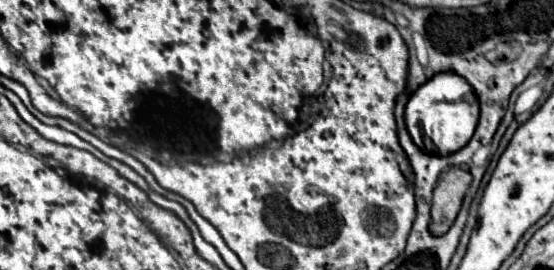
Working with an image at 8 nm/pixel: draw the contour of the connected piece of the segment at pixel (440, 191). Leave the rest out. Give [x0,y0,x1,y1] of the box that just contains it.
[431,167,471,235]

